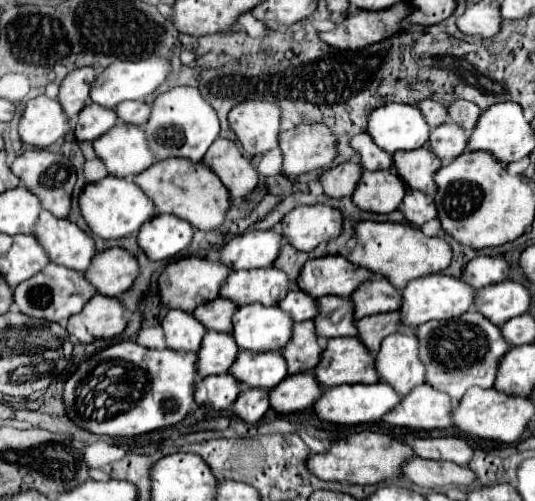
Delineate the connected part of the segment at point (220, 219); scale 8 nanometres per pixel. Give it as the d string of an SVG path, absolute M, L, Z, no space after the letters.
M167 158L167 160L155 162L151 168L137 174L135 184L139 184L143 192L155 202L157 212L175 214L177 218L187 220L193 228L199 228L205 232L225 226L227 212L233 206L231 194L221 182L221 178L203 162Z

